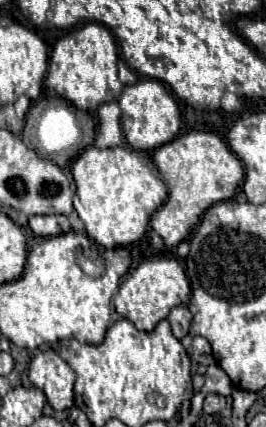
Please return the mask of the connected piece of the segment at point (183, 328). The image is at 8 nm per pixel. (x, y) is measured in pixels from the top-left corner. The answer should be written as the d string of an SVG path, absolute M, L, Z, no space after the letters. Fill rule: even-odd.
M177 306L171 310L169 314L169 324L171 324L171 330L173 330L173 336L177 340L181 340L183 336L189 334L189 326L191 326L191 312L187 306Z

